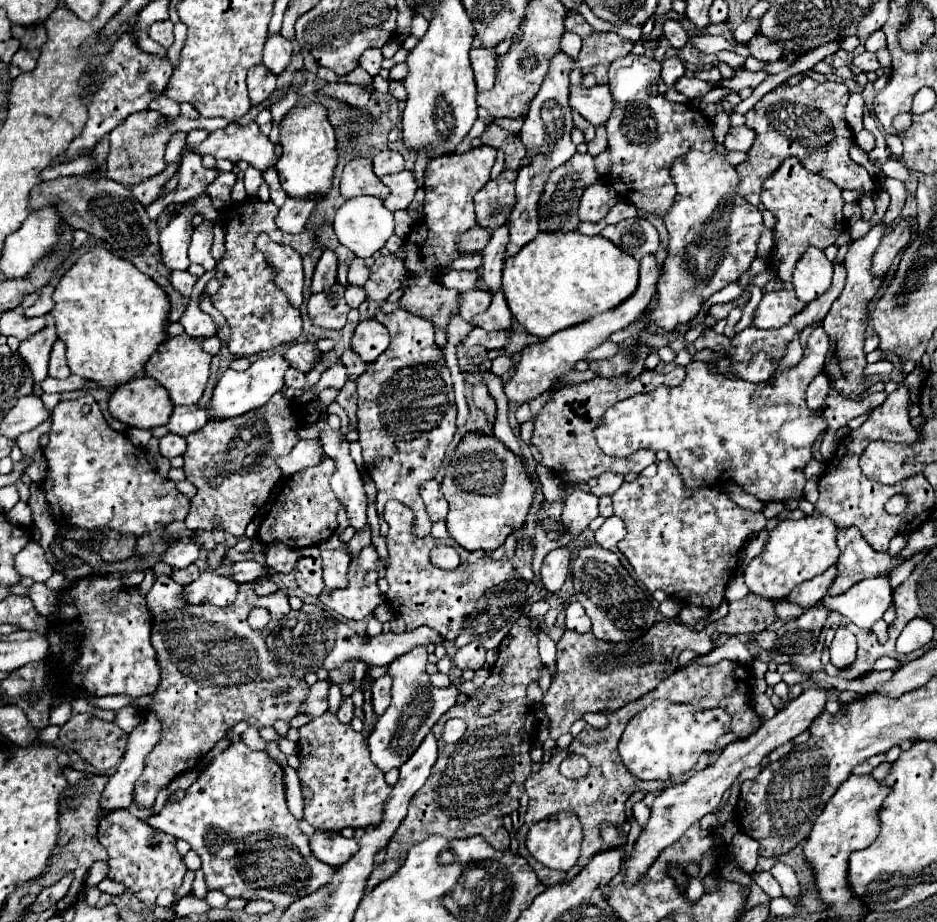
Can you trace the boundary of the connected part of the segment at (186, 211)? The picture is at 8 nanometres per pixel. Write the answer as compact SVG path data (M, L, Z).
M186 200L174 212L174 218L170 220L170 224L160 232L162 260L172 270L186 270L190 266L188 246L194 232L194 226L192 226L194 216L196 216L194 200Z

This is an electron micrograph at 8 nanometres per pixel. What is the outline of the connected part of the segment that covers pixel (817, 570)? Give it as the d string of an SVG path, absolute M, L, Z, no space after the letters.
M804 516L800 520L782 520L770 532L764 552L756 556L744 572L746 586L752 594L766 598L784 598L790 590L804 580L822 574L828 566L836 564L840 548L836 544L836 526L826 516Z

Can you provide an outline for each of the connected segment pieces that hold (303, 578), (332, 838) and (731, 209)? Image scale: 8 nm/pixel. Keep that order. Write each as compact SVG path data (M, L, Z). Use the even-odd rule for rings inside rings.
M318 546L298 550L296 582L306 594L320 596L320 590L324 588L324 580L322 580L322 562L320 562Z
M316 832L310 838L310 848L318 860L330 866L342 866L358 852L356 840L348 840L338 832Z
M688 152L672 162L670 174L672 174L672 180L678 188L678 194L676 194L674 206L664 216L664 226L670 234L668 258L664 260L664 274L658 282L658 302L654 308L646 308L646 312L650 310L648 320L654 322L658 328L656 332L670 332L670 330L676 330L682 322L690 322L692 318L698 316L704 302L712 294L716 294L718 290L722 290L730 282L736 282L750 268L752 260L756 258L756 244L758 244L758 238L764 230L762 212L756 206L748 204L736 192L740 178L738 178L736 166L730 164L724 158L724 154ZM692 244L696 244L698 250L702 250L702 256L700 256L700 252L696 252L694 256L688 252L688 248L692 248Z

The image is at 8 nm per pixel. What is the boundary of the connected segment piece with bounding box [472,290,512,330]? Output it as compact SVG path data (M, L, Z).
M498 290L494 294L488 310L482 312L480 316L476 316L476 320L472 320L472 326L484 328L484 330L506 330L506 328L510 328L510 322L512 322L512 314L508 312L504 294Z

